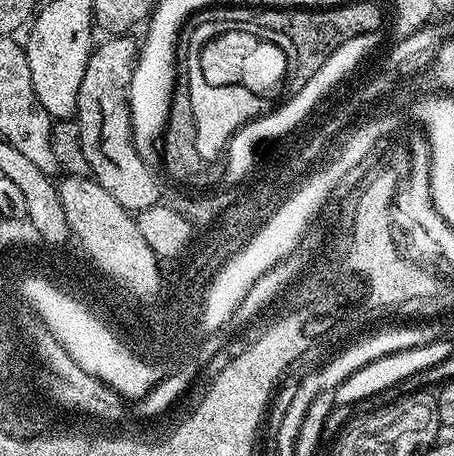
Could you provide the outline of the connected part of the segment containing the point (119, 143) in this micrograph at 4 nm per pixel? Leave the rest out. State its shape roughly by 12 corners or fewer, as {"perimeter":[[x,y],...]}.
{"perimeter":[[137,41],[97,43],[78,90],[91,179],[130,213],[157,173],[132,141]]}

